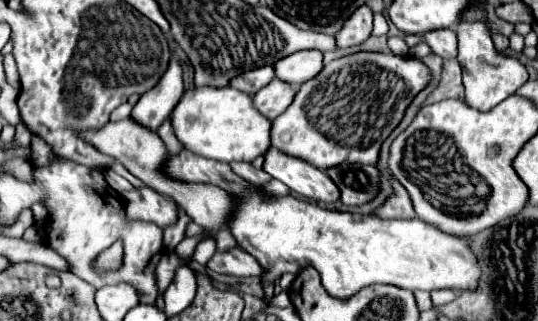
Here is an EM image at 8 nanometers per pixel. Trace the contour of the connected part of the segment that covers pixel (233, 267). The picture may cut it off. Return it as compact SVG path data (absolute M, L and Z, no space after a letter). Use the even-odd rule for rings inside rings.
M232 249L228 253L214 253L214 257L206 263L208 269L216 273L236 275L236 277L260 277L262 265L252 259L250 253L244 249Z

